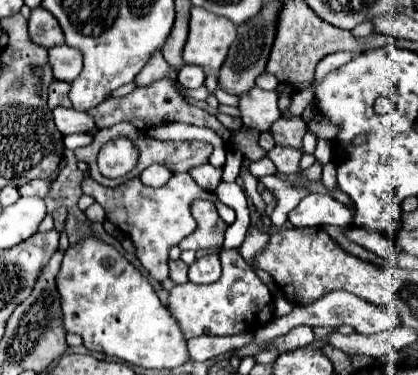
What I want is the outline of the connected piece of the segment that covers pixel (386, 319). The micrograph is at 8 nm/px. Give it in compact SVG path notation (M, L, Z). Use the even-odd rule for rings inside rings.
M335 290L335 292L329 292L325 296L321 296L319 300L315 300L313 304L305 304L305 306L295 306L291 314L283 316L283 318L275 318L275 322L269 322L269 326L263 326L261 330L255 332L255 342L249 344L247 348L243 348L241 352L237 352L241 358L243 356L253 356L257 352L261 352L261 346L265 342L271 342L273 338L281 336L281 334L287 334L291 328L299 326L299 324L307 324L307 326L341 326L341 324L349 324L353 326L359 334L365 334L365 336L371 336L371 334L379 334L383 330L389 330L393 326L399 324L399 318L397 318L397 312L395 310L385 310L385 308L377 308L377 306L371 306L367 302L363 302L363 298L357 298L355 294L351 292L345 292L345 290Z

